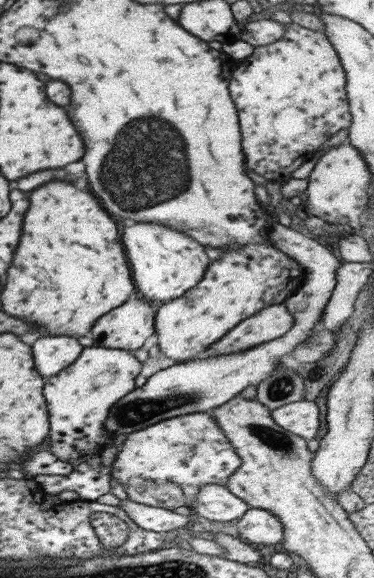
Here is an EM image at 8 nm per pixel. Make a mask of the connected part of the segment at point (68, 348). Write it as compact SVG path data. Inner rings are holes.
M70 336L40 337L32 345L32 357L34 357L34 365L36 365L34 369L42 377L52 377L74 363L82 349L78 340L70 339Z

